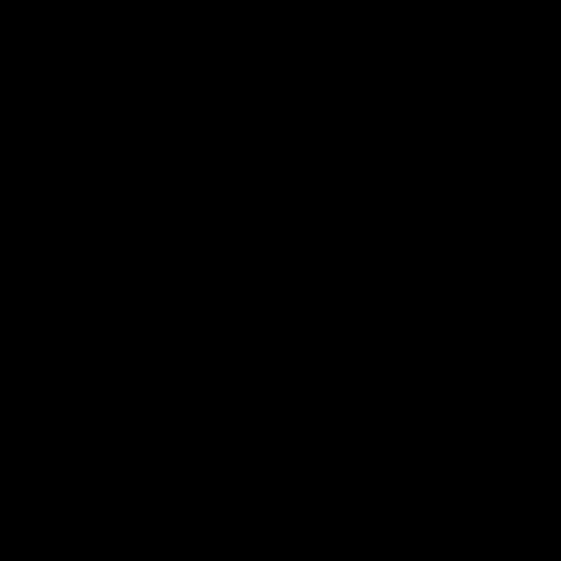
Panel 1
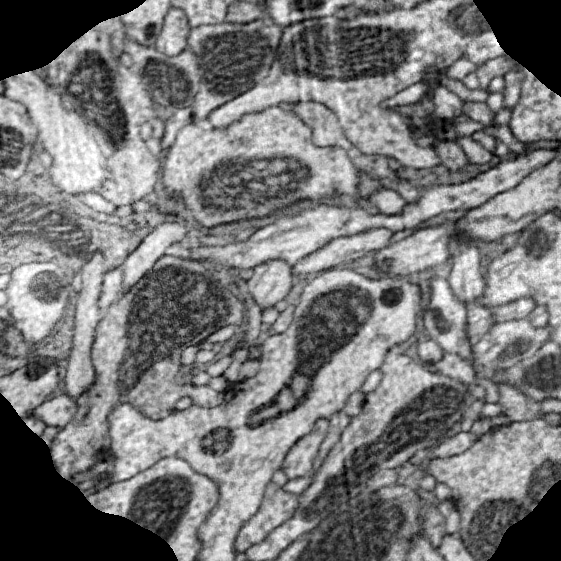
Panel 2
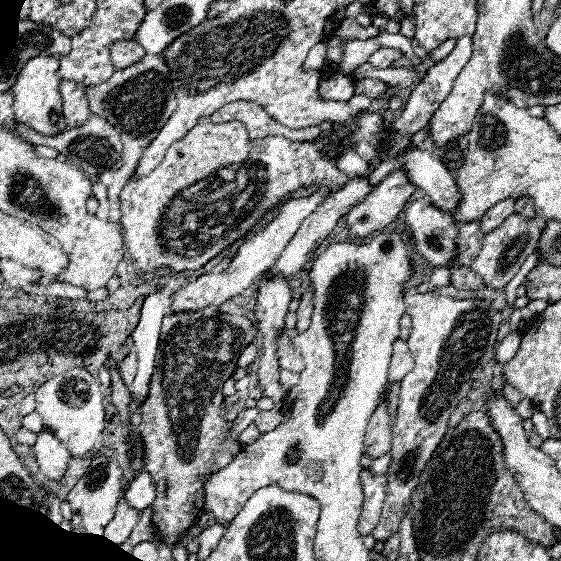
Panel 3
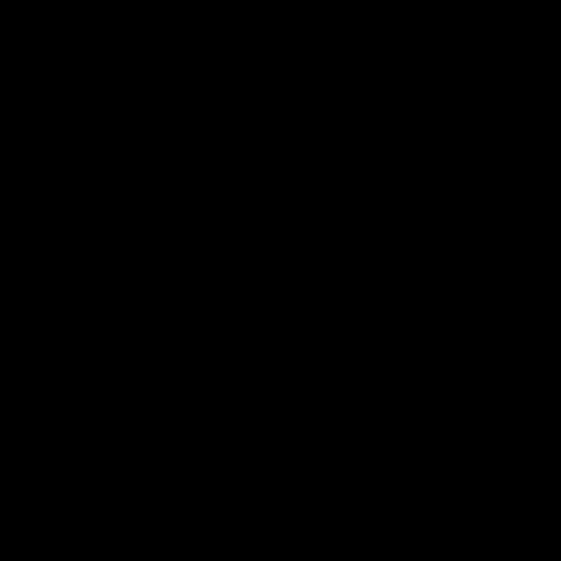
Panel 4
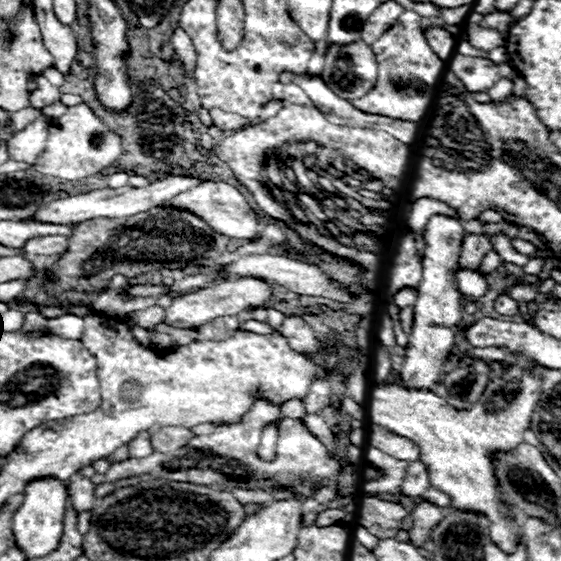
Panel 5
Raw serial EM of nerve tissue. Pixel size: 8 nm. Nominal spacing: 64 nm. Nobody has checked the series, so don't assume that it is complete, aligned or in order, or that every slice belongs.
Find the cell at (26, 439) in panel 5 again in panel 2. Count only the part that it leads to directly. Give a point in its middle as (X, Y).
(345, 325)

